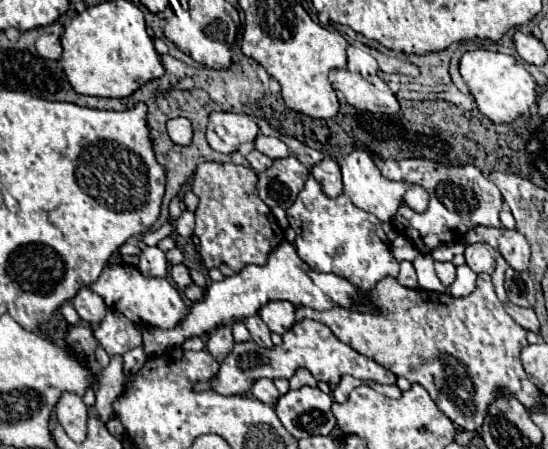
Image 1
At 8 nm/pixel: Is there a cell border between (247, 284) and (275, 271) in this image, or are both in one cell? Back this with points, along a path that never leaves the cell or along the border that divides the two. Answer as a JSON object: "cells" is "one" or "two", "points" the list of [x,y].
{"cells":"one","points":[[264,280]]}

